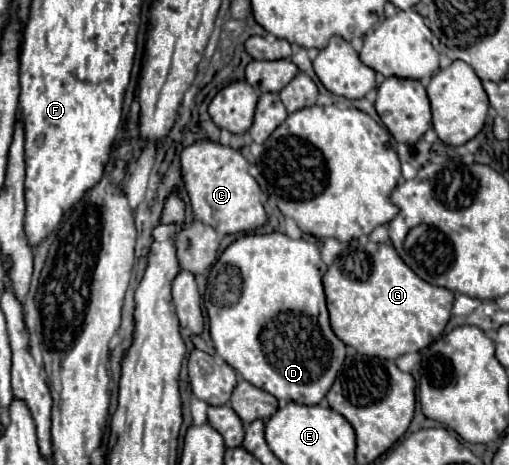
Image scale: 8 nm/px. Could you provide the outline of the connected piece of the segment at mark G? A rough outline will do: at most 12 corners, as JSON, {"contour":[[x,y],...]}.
{"contour":[[389,244],[323,276],[329,320],[359,354],[395,360],[445,330],[451,290]]}

